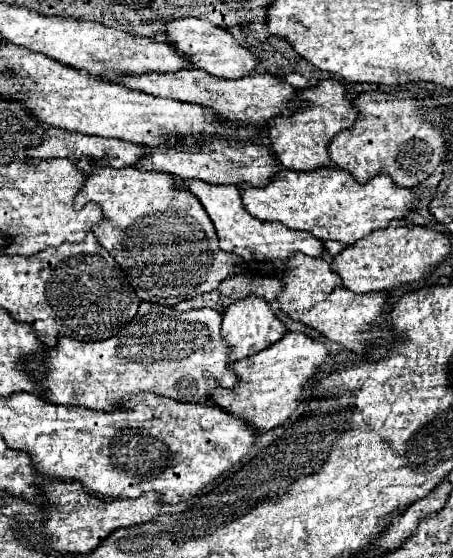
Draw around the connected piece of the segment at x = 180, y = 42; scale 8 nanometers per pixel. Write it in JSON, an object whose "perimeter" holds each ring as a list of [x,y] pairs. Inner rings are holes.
{"perimeter":[[[195,17],[173,19],[163,31],[169,37],[169,43],[173,43],[183,55],[191,57],[191,63],[197,69],[203,69],[211,75],[227,77],[227,79],[239,79],[239,77],[253,75],[257,71],[259,59],[247,47],[239,45],[229,31],[225,31],[223,27],[211,25],[209,21],[195,19]]]}

